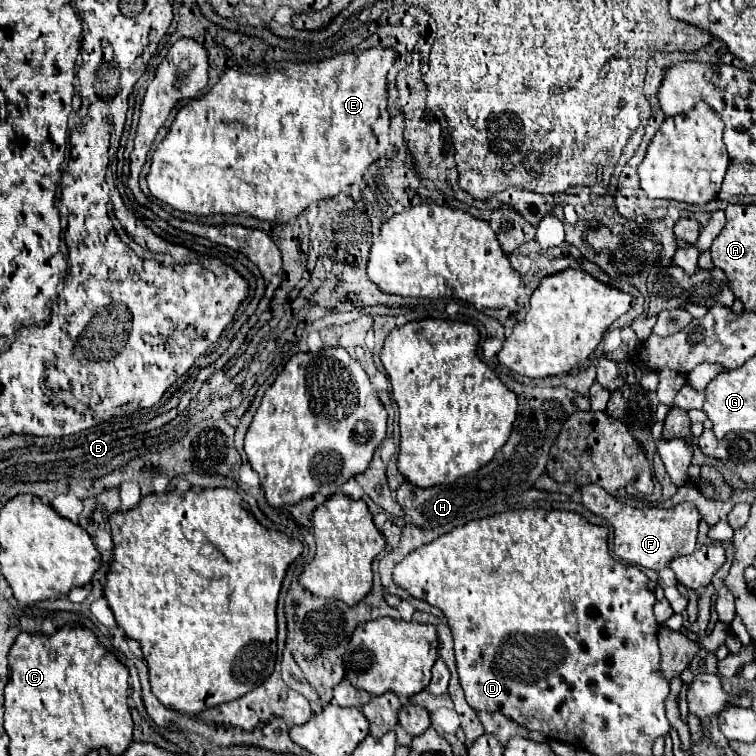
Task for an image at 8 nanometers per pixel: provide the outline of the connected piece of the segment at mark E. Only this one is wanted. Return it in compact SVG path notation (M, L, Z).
M370 48L362 54L338 54L320 62L278 62L274 66L266 66L260 72L246 72L238 68L230 68L222 74L222 78L204 94L194 98L188 106L184 106L176 120L170 126L168 136L158 144L158 148L152 154L152 166L146 176L148 190L154 198L168 204L174 210L188 212L194 216L210 216L210 214L250 214L258 220L272 222L272 224L284 224L292 218L296 218L300 212L304 212L312 202L336 196L342 192L344 186L354 184L358 178L364 176L368 166L376 160L380 160L386 152L388 142L388 124L390 116L386 110L386 74L392 68L396 60L396 52L392 48Z

